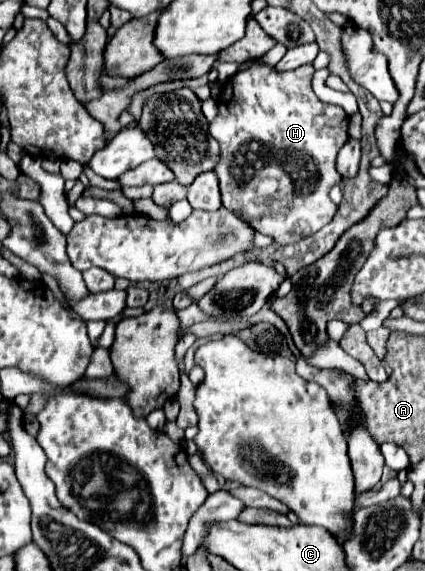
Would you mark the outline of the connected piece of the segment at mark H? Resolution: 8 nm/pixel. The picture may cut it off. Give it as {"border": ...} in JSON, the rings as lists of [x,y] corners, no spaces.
{"border":[[[247,61],[247,69],[239,71],[225,85],[221,85],[221,99],[217,99],[219,115],[209,125],[211,135],[221,147],[221,159],[215,173],[221,185],[223,205],[237,215],[243,215],[255,231],[269,235],[275,243],[283,245],[317,233],[337,211],[337,205],[329,199],[329,191],[341,183],[335,163],[339,149],[349,139],[349,115],[339,105],[319,101],[311,89],[313,71],[313,63],[301,65],[293,71],[277,71],[273,65]]]}

